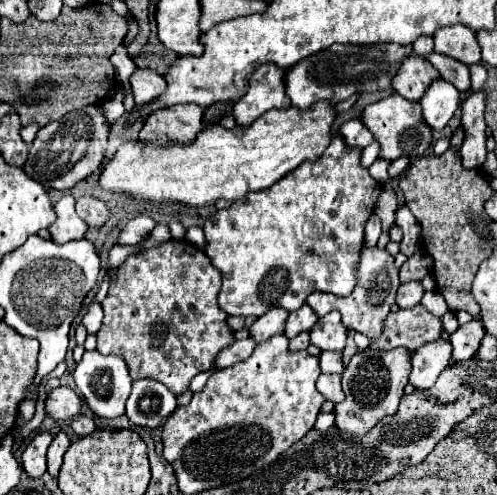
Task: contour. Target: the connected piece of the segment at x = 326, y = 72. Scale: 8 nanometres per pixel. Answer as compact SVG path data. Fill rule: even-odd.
M333 44L329 50L321 50L317 54L311 54L309 58L303 58L295 66L291 66L285 72L285 94L297 108L309 108L313 102L319 100L331 100L341 102L355 92L367 94L373 90L389 90L389 78L393 76L393 70L397 70L401 58L409 56L413 52L411 46L401 44L383 44L383 46L345 46L345 44Z

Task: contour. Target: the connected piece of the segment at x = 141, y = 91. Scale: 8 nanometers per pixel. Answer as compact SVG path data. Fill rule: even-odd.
M137 68L131 74L129 84L133 88L137 106L143 106L151 98L157 98L157 94L161 94L161 90L165 90L165 80L155 70L149 70L149 68Z

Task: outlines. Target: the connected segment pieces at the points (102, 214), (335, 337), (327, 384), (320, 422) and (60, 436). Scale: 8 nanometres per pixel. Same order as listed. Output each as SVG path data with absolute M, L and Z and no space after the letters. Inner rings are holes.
M81 196L75 204L75 210L87 222L87 226L93 226L93 228L101 228L109 220L107 204L93 196Z
M329 312L327 316L321 316L313 328L309 330L311 344L315 344L321 350L343 350L347 328L341 322L339 312Z
M321 374L317 378L317 390L333 404L341 402L341 398L345 396L341 390L341 376L335 376L335 374Z
M329 412L329 414L319 414L319 416L317 416L317 422L315 422L313 428L319 430L319 432L327 432L327 430L333 428L333 420L335 420L333 412Z
M57 432L51 446L49 446L49 452L47 452L47 472L49 474L59 474L59 468L63 464L63 454L67 452L71 440L65 432Z

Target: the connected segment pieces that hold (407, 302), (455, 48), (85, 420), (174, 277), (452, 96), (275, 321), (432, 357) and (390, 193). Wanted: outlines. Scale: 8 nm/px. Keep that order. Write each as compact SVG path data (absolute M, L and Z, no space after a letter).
M405 282L397 290L397 306L399 308L411 308L417 306L423 298L423 286L419 282Z
M463 24L443 26L435 32L435 52L453 56L455 60L471 66L481 62L481 48L477 44L475 32Z
M77 416L77 418L73 420L71 428L73 428L75 436L87 436L87 434L91 434L97 426L95 426L95 420L93 420L91 416Z
M167 240L155 248L141 248L117 268L115 280L109 286L107 298L101 302L105 318L97 332L97 350L101 354L119 354L129 366L131 378L157 378L173 394L189 388L189 380L211 368L213 358L221 348L233 344L233 332L227 328L227 314L217 306L217 290L221 288L221 274L211 266L207 254L187 240Z
M439 78L425 92L425 96L419 104L423 110L423 120L429 124L429 128L443 130L447 126L447 122L451 120L453 112L459 108L459 90Z
M277 308L267 310L249 328L249 336L255 340L255 344L259 344L259 342L271 338L273 334L283 334L283 326L285 326L287 316L289 316L289 312L285 312L285 310L277 310Z
M437 340L431 344L421 346L421 350L415 350L411 356L411 374L409 384L413 384L417 390L431 388L439 374L449 366L451 360L451 346L445 340Z
M385 182L383 192L377 198L377 204L375 204L375 210L373 210L381 218L383 232L387 232L391 228L391 222L395 220L395 210L397 210L395 188L391 186L391 182Z

